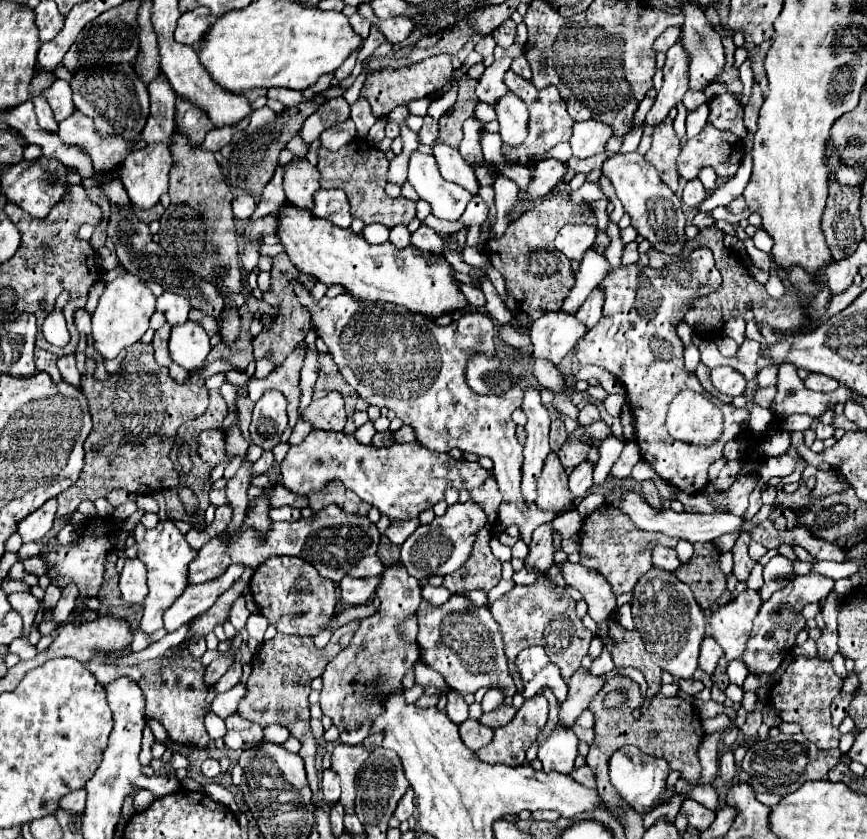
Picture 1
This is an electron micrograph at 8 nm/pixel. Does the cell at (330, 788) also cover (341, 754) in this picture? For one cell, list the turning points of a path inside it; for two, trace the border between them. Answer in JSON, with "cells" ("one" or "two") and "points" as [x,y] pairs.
{"cells":"two","points":[[331,769],[341,779],[341,797],[339,803]]}

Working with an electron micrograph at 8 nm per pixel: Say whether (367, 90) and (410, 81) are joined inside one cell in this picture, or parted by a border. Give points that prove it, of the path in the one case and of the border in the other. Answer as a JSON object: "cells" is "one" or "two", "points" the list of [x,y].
{"cells":"one","points":[[404,81]]}

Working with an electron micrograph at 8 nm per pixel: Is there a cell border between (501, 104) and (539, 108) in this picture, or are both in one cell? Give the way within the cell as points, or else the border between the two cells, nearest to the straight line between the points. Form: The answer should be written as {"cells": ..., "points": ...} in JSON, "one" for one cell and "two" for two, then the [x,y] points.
{"cells":"two","points":[[503,144],[516,146],[524,142],[524,139],[527,137],[528,108],[516,93],[509,92]]}

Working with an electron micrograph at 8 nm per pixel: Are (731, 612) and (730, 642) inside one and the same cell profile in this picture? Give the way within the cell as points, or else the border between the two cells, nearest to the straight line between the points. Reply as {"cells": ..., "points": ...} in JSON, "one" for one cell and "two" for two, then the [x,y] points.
{"cells":"one","points":[[730,627]]}

